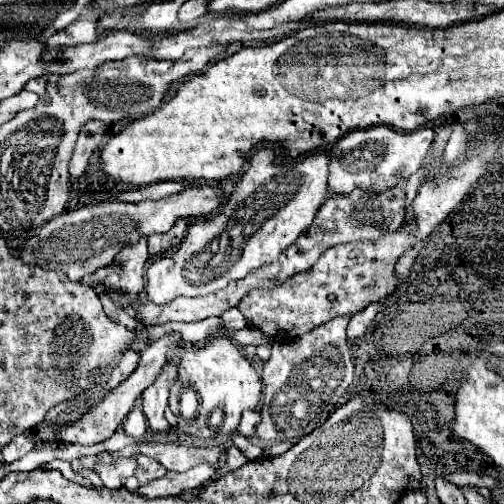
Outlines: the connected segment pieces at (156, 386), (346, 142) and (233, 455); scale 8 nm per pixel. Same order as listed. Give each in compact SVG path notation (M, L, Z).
M168 365L152 383L152 387L148 387L148 391L144 391L142 395L142 411L146 415L148 429L152 433L168 433L172 429L164 417L164 409L168 407L170 385L176 383L176 379L178 379L176 365Z
M370 127L356 129L340 137L330 149L330 175L328 175L328 193L330 195L348 195L354 189L362 191L386 191L400 181L406 181L416 169L422 167L424 157L434 141L432 129L420 129L412 133L398 133L390 127Z
M236 445L228 447L226 451L228 451L228 467L226 467L224 471L220 471L220 475L216 475L216 479L218 479L218 477L222 477L222 475L226 475L228 471L234 471L234 469L238 469L238 467L242 467L242 465L250 463L250 459L246 459L246 457L242 455L242 451L240 451Z

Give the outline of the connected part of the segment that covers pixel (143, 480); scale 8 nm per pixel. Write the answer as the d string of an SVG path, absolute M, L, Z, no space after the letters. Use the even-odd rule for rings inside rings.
M138 455L136 461L138 461L136 479L140 481L140 485L146 485L146 483L150 483L150 481L166 475L166 469L158 461L154 461L154 459L146 457L146 455Z

